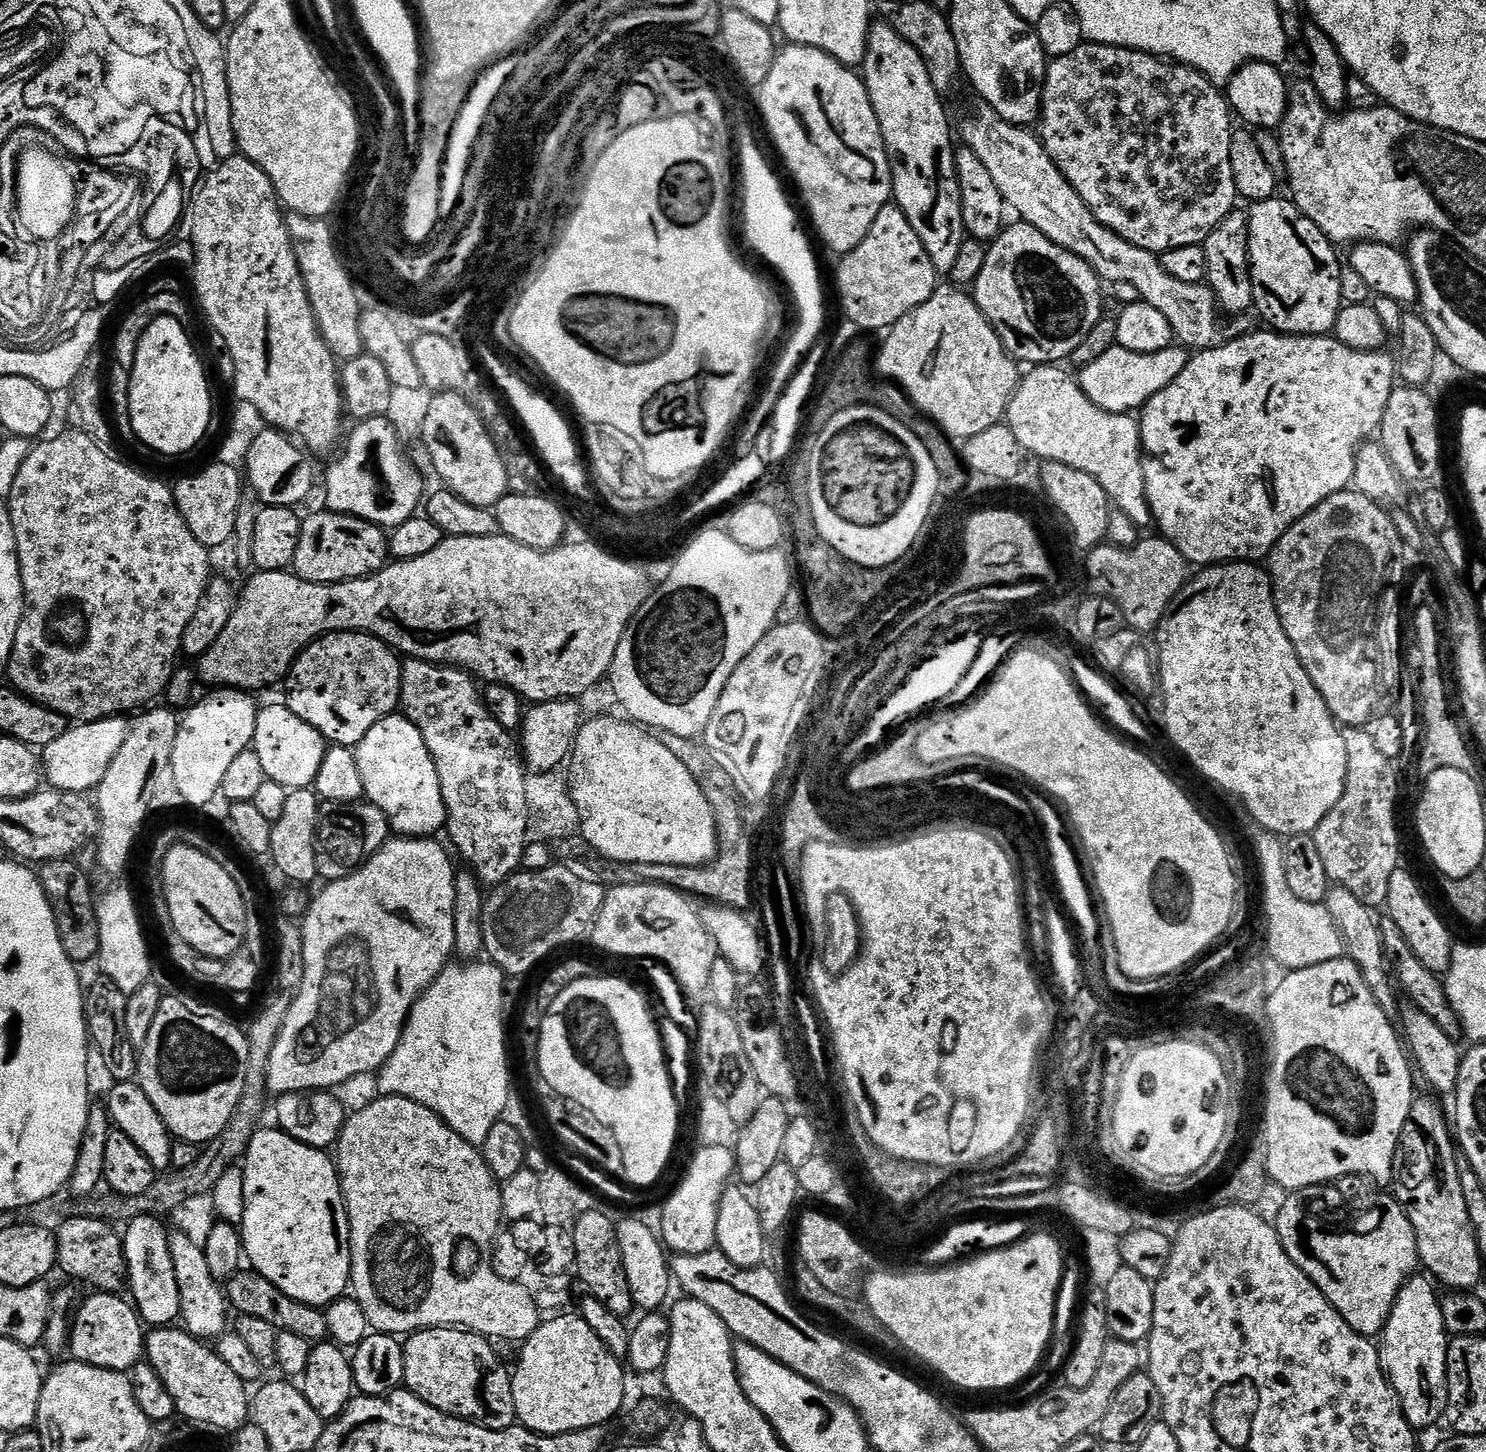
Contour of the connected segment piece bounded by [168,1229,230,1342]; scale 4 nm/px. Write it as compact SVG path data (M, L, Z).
M177 1229L169 1233L168 1241L171 1257L174 1258L174 1276L179 1290L180 1320L185 1331L205 1342L219 1339L227 1331L230 1322L230 1316L228 1320L230 1306L221 1283L210 1272L204 1248L195 1245Z

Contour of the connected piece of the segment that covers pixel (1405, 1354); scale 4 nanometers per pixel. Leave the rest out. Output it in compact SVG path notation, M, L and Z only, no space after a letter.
M1427 1275L1411 1276L1402 1286L1379 1341L1380 1361L1392 1388L1398 1394L1406 1422L1417 1430L1432 1428L1448 1410L1448 1346L1450 1337L1442 1322L1437 1285Z

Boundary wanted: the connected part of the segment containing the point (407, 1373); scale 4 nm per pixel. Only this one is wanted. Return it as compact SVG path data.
M424 1328L421 1332L413 1332L403 1341L404 1371L403 1387L413 1392L422 1402L434 1406L434 1410L442 1410L442 1414L453 1416L459 1420L470 1420L481 1424L495 1432L504 1432L517 1423L514 1410L514 1394L512 1393L512 1372L500 1361L495 1352L493 1341L487 1336L479 1336L462 1328Z

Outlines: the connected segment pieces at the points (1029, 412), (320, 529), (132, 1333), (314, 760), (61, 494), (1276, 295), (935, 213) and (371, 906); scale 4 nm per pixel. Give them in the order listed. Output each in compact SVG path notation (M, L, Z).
M1041 364L1023 373L1020 385L1008 404L1006 423L1014 430L1014 438L1018 438L1029 457L1037 456L1040 462L1070 466L1074 470L1082 470L1082 474L1090 474L1106 490L1108 499L1119 511L1125 512L1140 529L1153 527L1152 511L1146 496L1146 474L1144 473L1144 443L1140 433L1140 422L1135 415L1127 412L1107 412L1094 402L1082 390L1079 379L1072 376L1064 366Z
M321 510L313 516L305 515L300 525L298 550L294 553L291 571L306 582L337 584L347 580L365 580L389 563L389 533L377 524L341 512Z
M115 1292L91 1293L84 1305L75 1309L72 1316L72 1333L68 1339L71 1359L77 1364L89 1364L111 1372L127 1373L141 1363L146 1352L146 1328L139 1312L123 1295Z
M287 703L268 704L259 709L256 713L256 729L252 746L258 754L258 759L262 761L262 767L266 770L268 779L278 782L283 788L289 790L294 788L312 788L318 778L318 770L322 767L322 758L328 753L329 745L324 736L310 722L302 722L298 714L294 714L287 706Z
M75 430L67 431L58 433L53 440L44 438L29 447L26 462L22 462L22 470L18 470L18 478L14 478L14 486L10 486L10 494L6 497L8 513L14 526L25 607L6 676L7 679L12 679L11 687L20 695L28 697L29 700L37 700L39 704L61 712L73 721L87 722L128 714L131 708L139 709L152 702L147 700L163 693L168 687L168 679L178 667L176 656L181 655L182 634L186 634L186 626L190 618L194 618L194 610L198 610L202 594L206 594L206 586L213 579L214 572L211 562L208 561L209 549L204 548L202 542L194 538L194 534L190 534L190 526L186 526L176 505L173 489L169 485L167 488L162 481L155 480L152 476L143 476L138 469L115 460L112 452L98 450L98 446L94 446L94 442L86 438L86 434Z
M1273 198L1271 200L1257 200L1251 205L1248 212L1248 241L1250 242L1250 262L1252 263L1252 281L1254 282L1254 308L1260 316L1265 320L1269 329L1285 333L1289 336L1322 336L1327 337L1329 333L1335 329L1336 319L1340 313L1340 309L1344 304L1342 298L1342 282L1340 281L1340 270L1342 260L1336 257L1338 252L1337 245L1326 238L1326 234L1322 234L1322 230L1318 230L1318 226L1314 226L1314 222L1310 222L1310 218L1306 218L1306 214L1302 214L1302 210L1298 210L1298 206L1293 204L1291 199Z
M883 22L873 23L868 30L868 53L862 65L862 79L878 118L888 160L892 163L894 202L904 211L906 218L910 218L914 234L922 238L922 246L926 246L926 254L930 254L930 262L934 262L937 274L951 273L954 261L958 259L958 250L962 250L964 245L966 233L956 173L956 148L952 144L954 132L953 129L952 132L948 129L948 116L944 113L945 101L938 90L934 90L934 82L930 82L930 70L926 70L922 54L918 54L918 50L914 50L914 46L910 46L910 42L898 34L898 30Z
M389 838L360 869L351 872L346 878L325 883L324 889L313 898L312 905L310 903L307 905L302 916L305 977L302 978L300 988L294 992L289 1012L285 1015L281 1032L270 1053L269 1093L336 1090L339 1084L344 1084L355 1076L364 1076L367 1072L379 1073L390 1058L390 1054L394 1054L412 1007L418 1002L420 995L438 978L438 974L442 974L442 970L448 967L456 950L454 946L454 882L458 868L457 865L452 865L452 860L448 857L449 849L447 847L444 849L438 841L439 839L436 838Z

